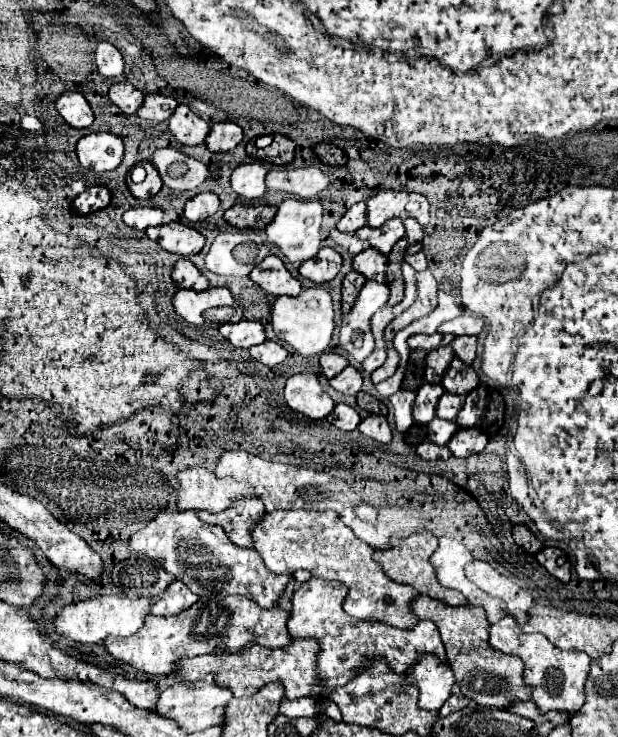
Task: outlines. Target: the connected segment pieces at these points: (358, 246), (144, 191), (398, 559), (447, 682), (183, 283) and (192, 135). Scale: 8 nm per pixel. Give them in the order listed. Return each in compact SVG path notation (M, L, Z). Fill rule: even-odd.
M331 230L331 238L343 248L347 250L349 254L357 254L357 252L363 252L365 248L369 248L369 244L365 240L357 240L355 234L345 234L345 232L339 232L339 230Z
M143 160L141 166L147 170L147 178L145 178L141 184L133 184L133 182L131 182L131 184L127 184L127 186L129 186L129 190L133 192L135 198L139 198L139 200L149 200L149 198L153 198L153 196L161 190L161 176L159 176L157 168L155 168L149 160Z
M417 532L417 534L409 536L409 540L401 540L401 544L397 544L397 548L391 548L389 552L375 552L373 558L379 564L383 564L383 572L387 572L387 576L391 580L405 582L405 584L417 588L419 594L427 594L427 596L431 596L435 600L441 600L441 602L449 604L449 606L463 606L463 604L467 604L467 598L461 592L449 590L449 588L439 584L439 580L435 576L435 570L433 570L433 566L429 562L429 558L435 552L435 548L437 548L437 538L431 532Z
M423 656L419 666L409 674L415 676L415 684L419 686L419 708L439 710L451 696L451 686L455 684L453 672L437 662L435 656Z
M181 258L175 268L173 268L173 280L179 288L191 288L191 290L207 290L209 288L209 280L205 274L201 274L197 270L197 266L187 260Z
M179 104L177 110L173 112L173 116L169 118L169 130L175 134L175 138L181 144L197 146L197 144L205 142L211 126L203 118L199 118L197 114L193 114L189 110L189 106Z

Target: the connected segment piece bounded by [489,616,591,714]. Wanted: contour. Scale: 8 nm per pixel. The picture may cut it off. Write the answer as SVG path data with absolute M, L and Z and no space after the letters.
M505 616L501 622L491 626L489 642L495 650L505 654L517 654L525 662L525 682L533 686L533 702L545 714L549 710L575 712L585 702L585 680L589 674L591 658L579 650L559 650L543 634L525 634L515 618Z

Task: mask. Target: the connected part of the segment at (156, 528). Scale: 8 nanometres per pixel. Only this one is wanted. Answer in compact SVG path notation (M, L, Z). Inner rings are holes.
M193 510L161 512L131 536L129 548L151 558L161 558L165 570L183 580L197 596L241 594L257 600L261 608L273 608L289 582L287 574L269 572L257 550L235 546L221 526L201 522Z

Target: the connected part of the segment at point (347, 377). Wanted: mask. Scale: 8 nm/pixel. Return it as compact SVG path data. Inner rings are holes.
M347 366L341 374L331 378L329 384L341 394L353 394L355 396L361 390L363 378L361 378L361 372L355 366Z

